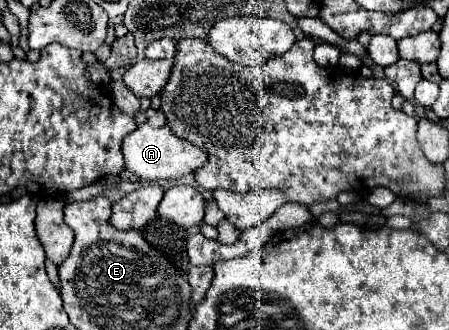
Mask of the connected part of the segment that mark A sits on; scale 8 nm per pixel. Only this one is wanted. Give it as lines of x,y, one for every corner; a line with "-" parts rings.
149,123
139,125
135,131
127,135
121,143
121,151
125,157
125,169
141,177
143,181
157,181
157,179
177,179
183,175
191,175
207,161
207,153
183,139
177,139
167,125
153,127

